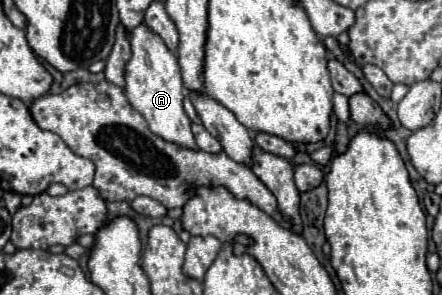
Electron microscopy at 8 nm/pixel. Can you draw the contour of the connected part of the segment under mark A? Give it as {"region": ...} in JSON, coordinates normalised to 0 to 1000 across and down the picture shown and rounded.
{"region":[[[312,85],[299,105],[299,200],[285,220],[285,322],[308,376],[326,390],[335,431],[348,458],[367,464],[380,485],[407,492],[416,505],[448,512],[443,471],[430,437],[430,397],[412,369],[412,268],[407,268],[407,220],[398,186],[367,146],[367,132],[330,98],[330,85]]]}

